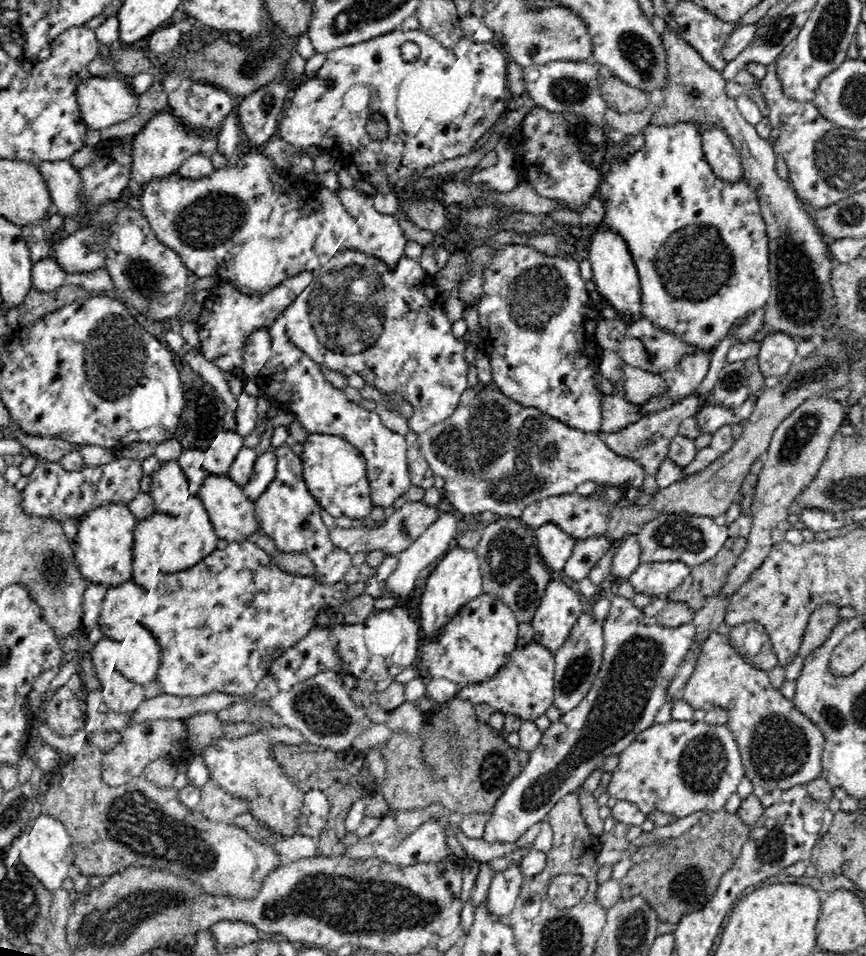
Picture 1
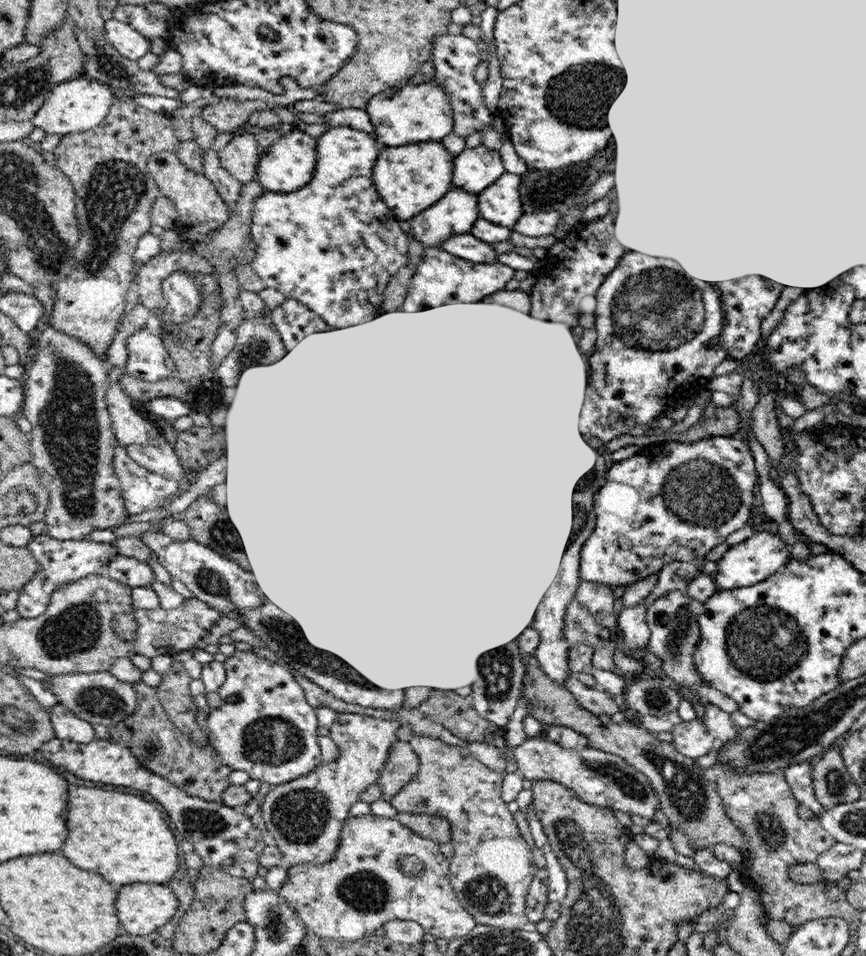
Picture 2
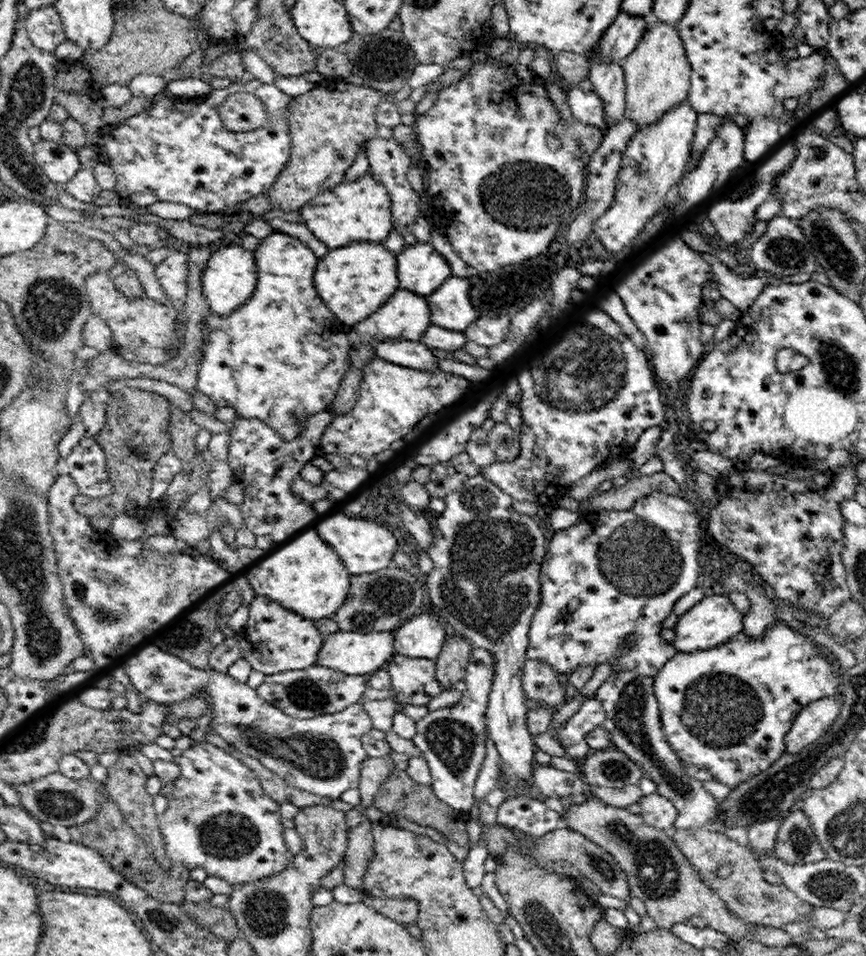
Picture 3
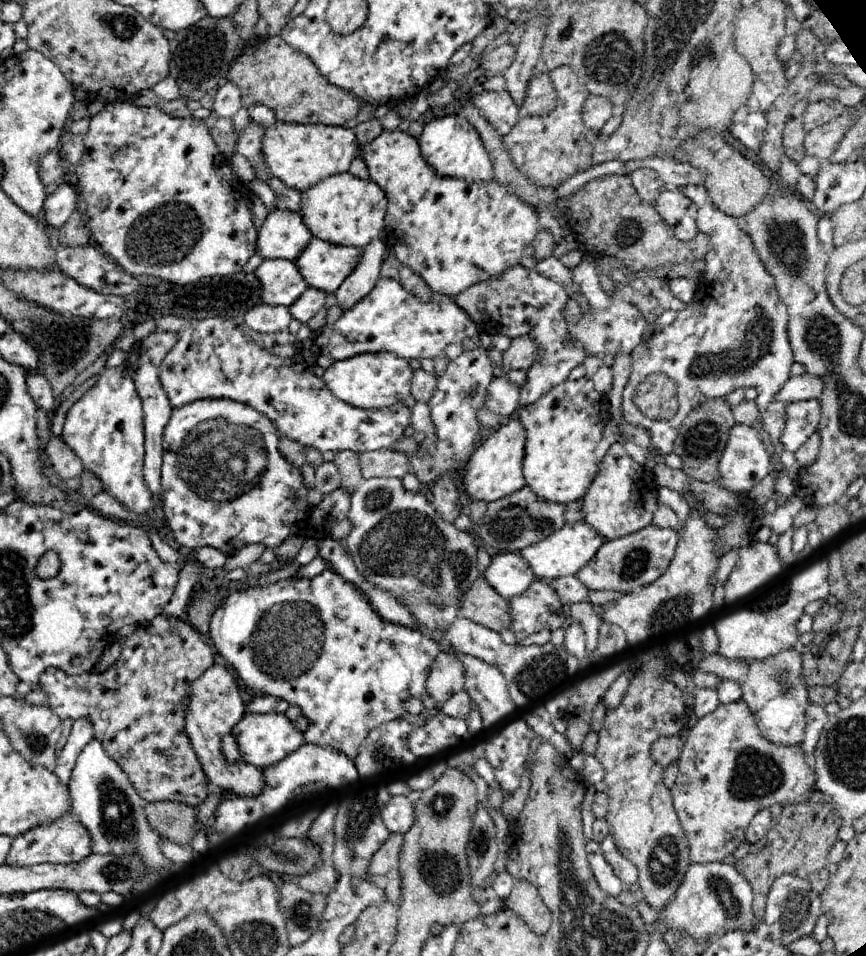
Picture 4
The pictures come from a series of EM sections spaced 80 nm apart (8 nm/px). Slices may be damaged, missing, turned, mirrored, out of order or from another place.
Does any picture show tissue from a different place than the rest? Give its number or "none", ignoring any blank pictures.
none

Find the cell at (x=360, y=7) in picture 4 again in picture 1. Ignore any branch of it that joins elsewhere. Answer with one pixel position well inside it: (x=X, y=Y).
(x=8, y=543)

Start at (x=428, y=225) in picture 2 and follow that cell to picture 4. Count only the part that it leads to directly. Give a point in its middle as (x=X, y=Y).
(x=321, y=267)

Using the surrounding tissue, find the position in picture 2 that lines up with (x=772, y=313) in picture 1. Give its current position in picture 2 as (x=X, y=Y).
(x=729, y=728)

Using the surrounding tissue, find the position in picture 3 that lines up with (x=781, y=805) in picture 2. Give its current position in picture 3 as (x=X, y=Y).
(x=750, y=872)

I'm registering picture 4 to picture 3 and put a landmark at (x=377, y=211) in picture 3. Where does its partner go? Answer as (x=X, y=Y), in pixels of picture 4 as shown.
(x=292, y=170)

